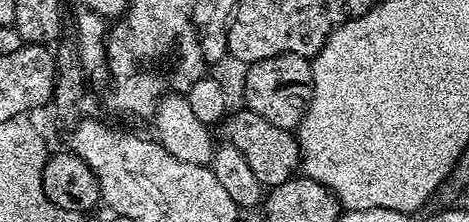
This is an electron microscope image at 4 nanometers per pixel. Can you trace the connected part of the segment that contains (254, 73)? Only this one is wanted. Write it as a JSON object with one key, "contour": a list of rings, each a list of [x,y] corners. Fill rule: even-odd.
{"contour":[[[283,53],[270,59],[255,61],[247,66],[244,77],[244,101],[262,119],[274,123],[274,127],[295,130],[304,117],[304,110],[312,98],[312,62],[302,55]]]}

